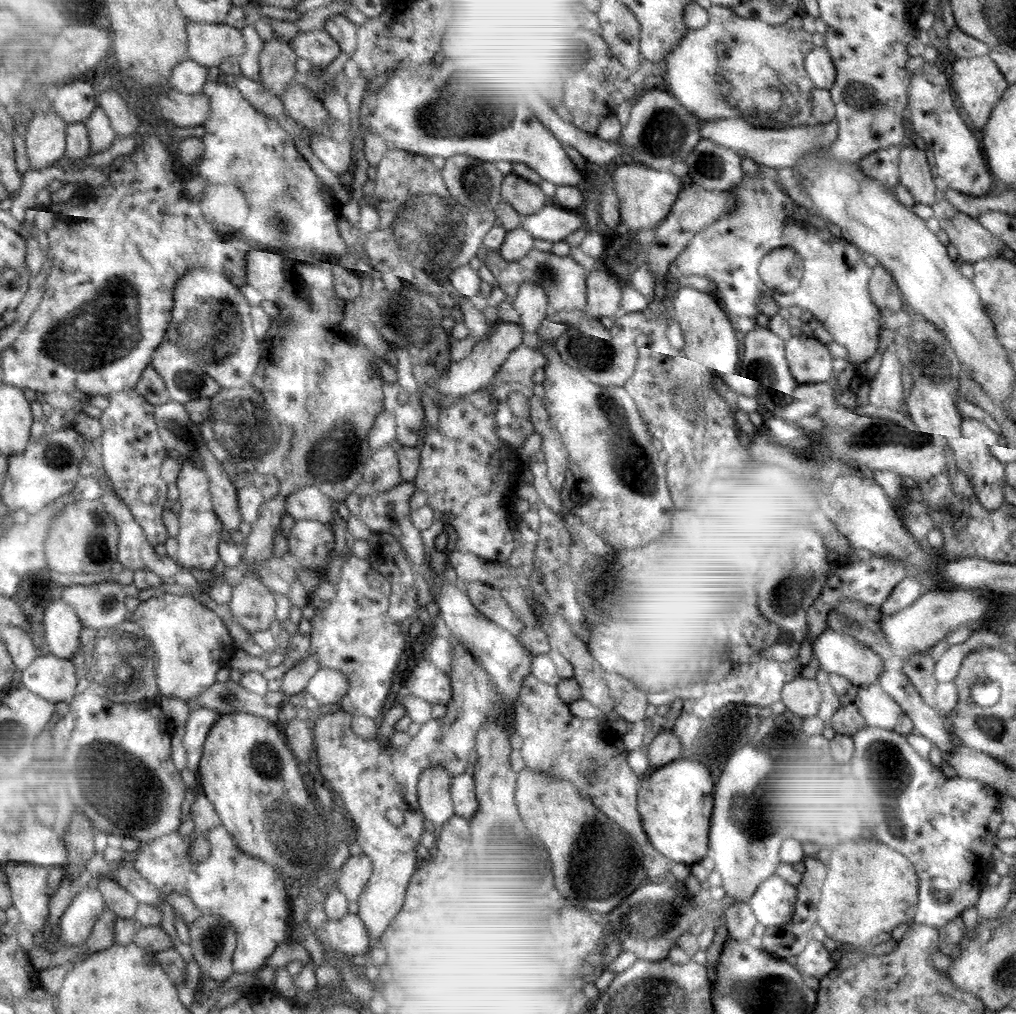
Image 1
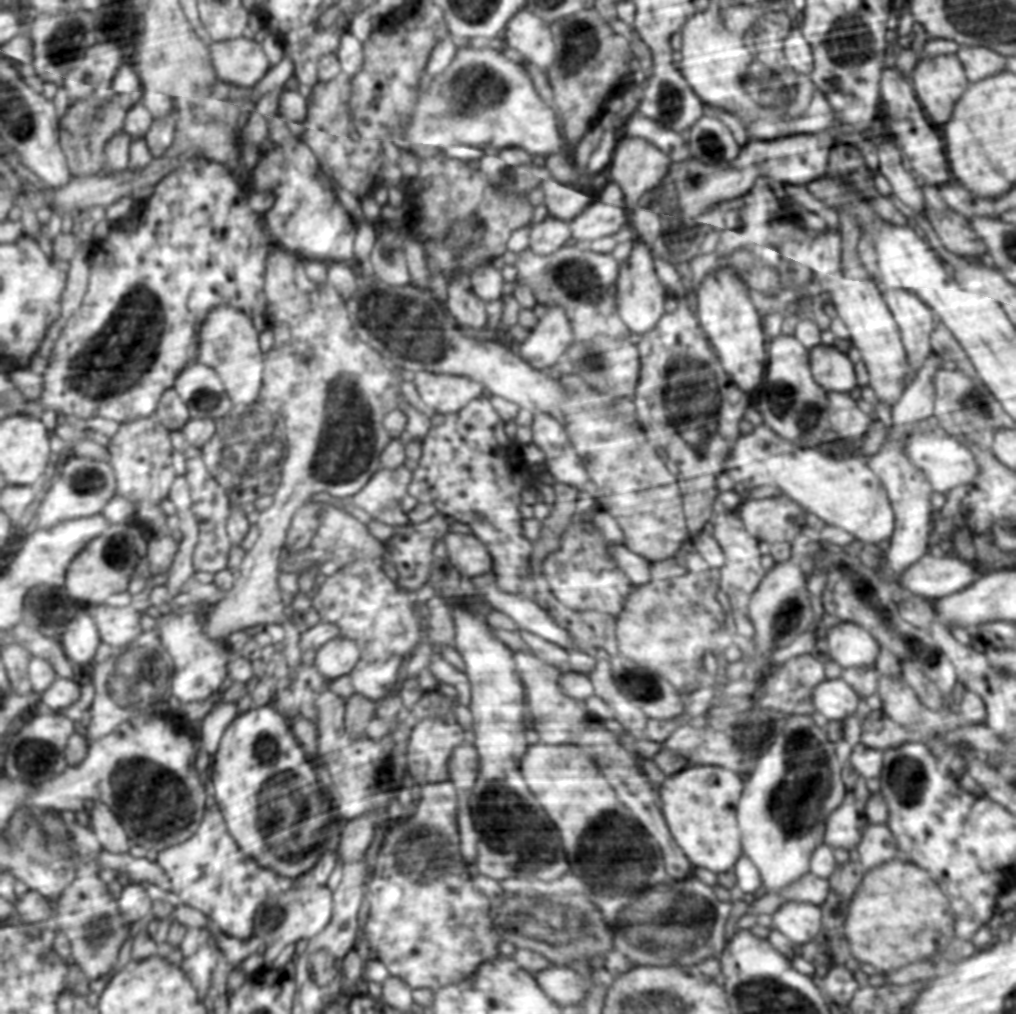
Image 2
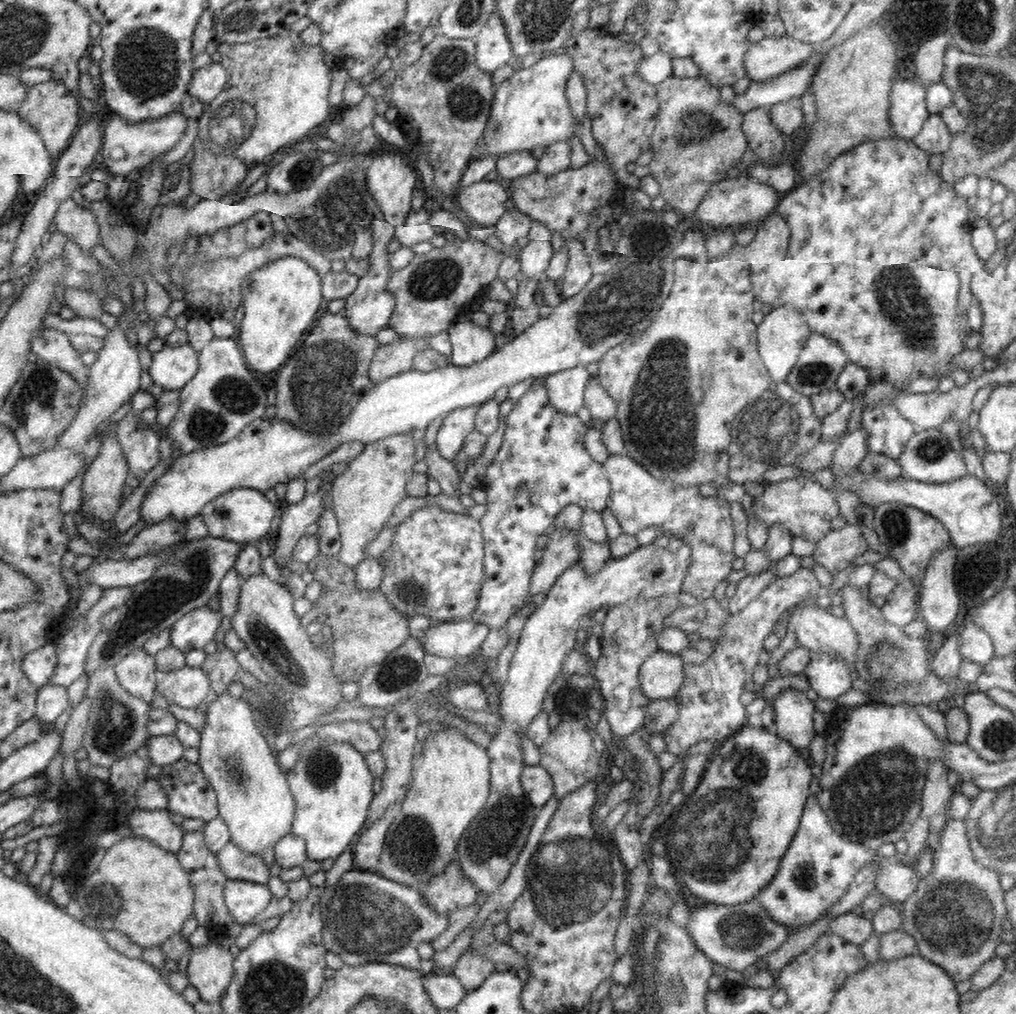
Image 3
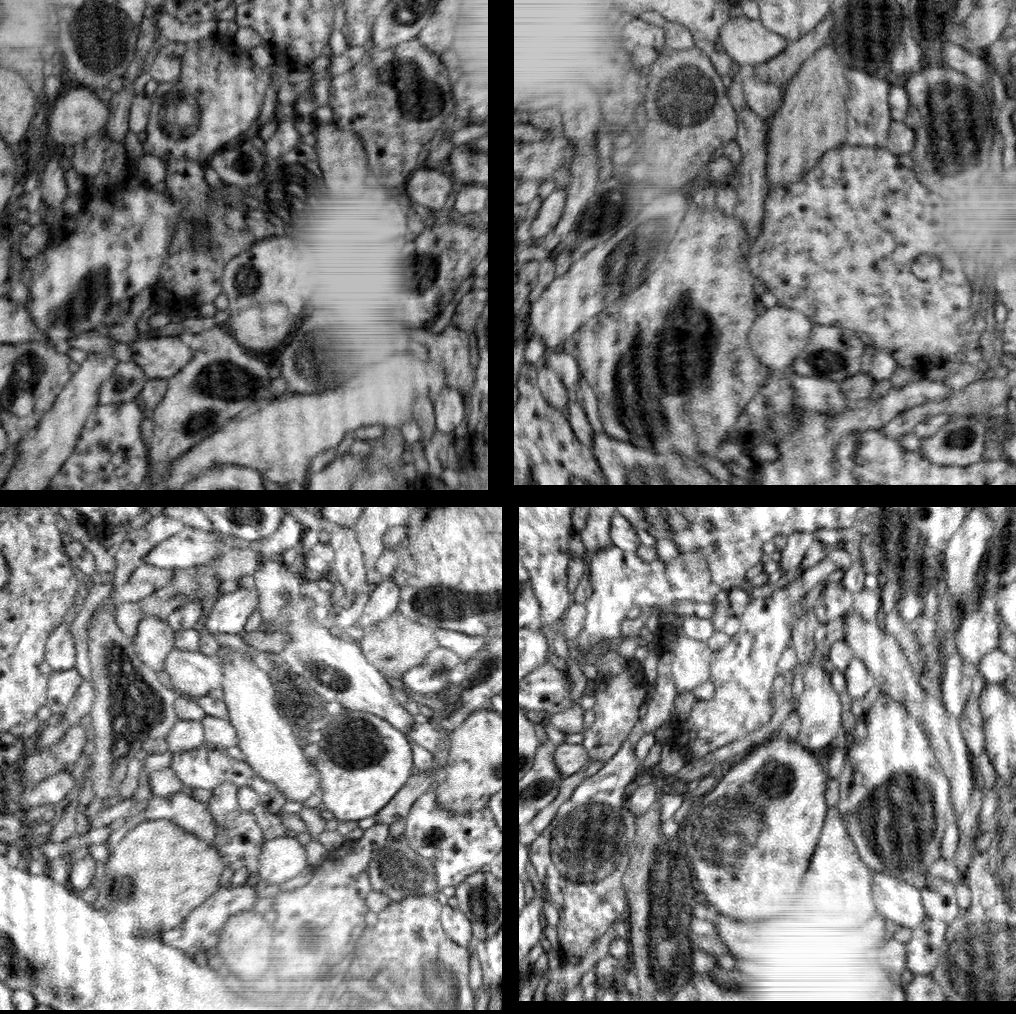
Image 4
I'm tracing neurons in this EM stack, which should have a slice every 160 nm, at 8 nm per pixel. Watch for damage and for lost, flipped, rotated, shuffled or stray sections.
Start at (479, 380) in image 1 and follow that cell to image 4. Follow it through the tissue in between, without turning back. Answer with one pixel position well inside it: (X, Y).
(554, 392)

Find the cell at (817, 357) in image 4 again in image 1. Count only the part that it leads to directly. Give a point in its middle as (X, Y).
(185, 382)

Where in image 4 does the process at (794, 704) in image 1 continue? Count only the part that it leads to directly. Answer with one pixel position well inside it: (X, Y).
(195, 674)

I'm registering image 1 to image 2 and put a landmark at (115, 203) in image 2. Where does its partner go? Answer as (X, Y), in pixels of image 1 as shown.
(57, 177)

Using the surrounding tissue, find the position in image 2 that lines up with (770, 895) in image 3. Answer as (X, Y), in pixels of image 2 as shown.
(247, 888)

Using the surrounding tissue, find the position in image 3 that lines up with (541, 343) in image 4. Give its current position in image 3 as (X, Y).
(554, 367)

